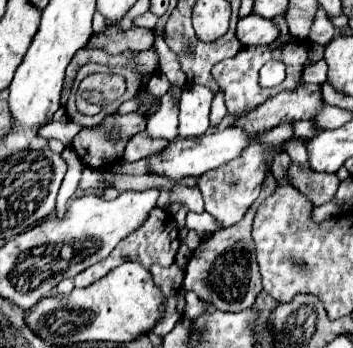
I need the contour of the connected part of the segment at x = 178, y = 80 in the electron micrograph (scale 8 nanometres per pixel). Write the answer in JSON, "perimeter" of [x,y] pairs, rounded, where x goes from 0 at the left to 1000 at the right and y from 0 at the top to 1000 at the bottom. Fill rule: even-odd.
{"perimeter":[[[433,86],[433,101],[433,132],[442,138],[453,161],[453,207],[467,213],[487,241],[496,241],[510,253],[521,253],[521,247],[527,247],[530,241],[530,224],[524,218],[524,210],[513,201],[501,158],[490,147],[484,147],[484,141],[473,132],[465,106],[448,101],[439,86]]]}

